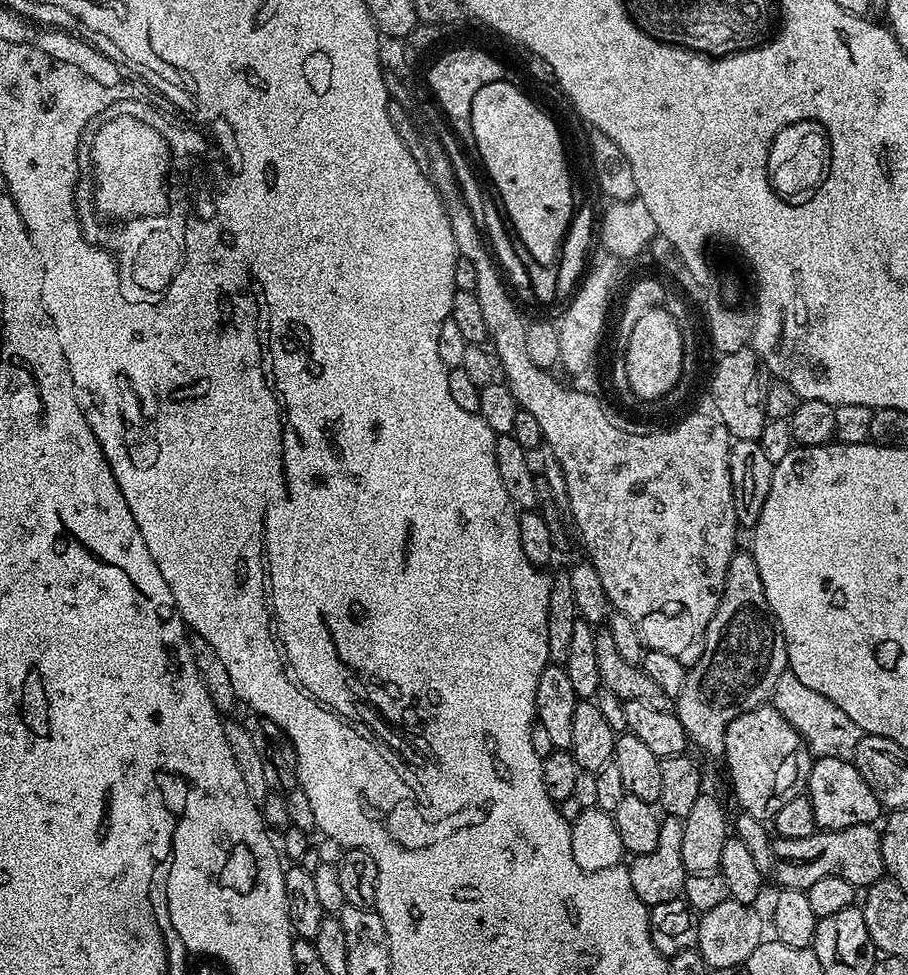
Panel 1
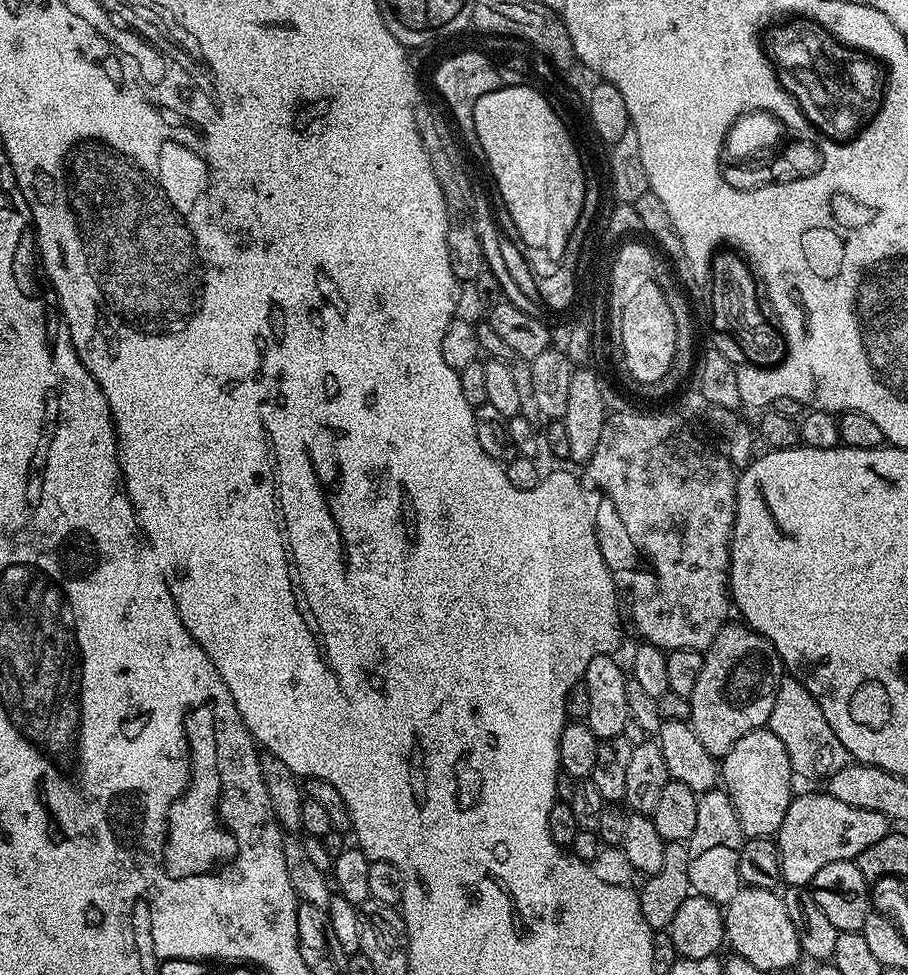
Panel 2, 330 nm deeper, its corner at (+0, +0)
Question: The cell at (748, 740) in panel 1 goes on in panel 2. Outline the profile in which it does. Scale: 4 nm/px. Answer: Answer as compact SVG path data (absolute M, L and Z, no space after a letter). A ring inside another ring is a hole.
M768 727L750 730L750 734L742 734L742 738L730 746L722 758L722 788L728 793L734 814L738 814L745 837L775 837L794 795L792 780L794 773L786 746L782 746L782 738Z

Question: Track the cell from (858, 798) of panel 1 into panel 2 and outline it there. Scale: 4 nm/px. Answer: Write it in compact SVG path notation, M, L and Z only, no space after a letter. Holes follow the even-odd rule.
M827 790L793 795L786 818L782 818L782 826L774 837L780 855L780 879L793 888L811 885L814 874L818 874L826 862L855 860L866 846L874 846L889 830L887 816L858 806L846 806L846 802L838 802Z

